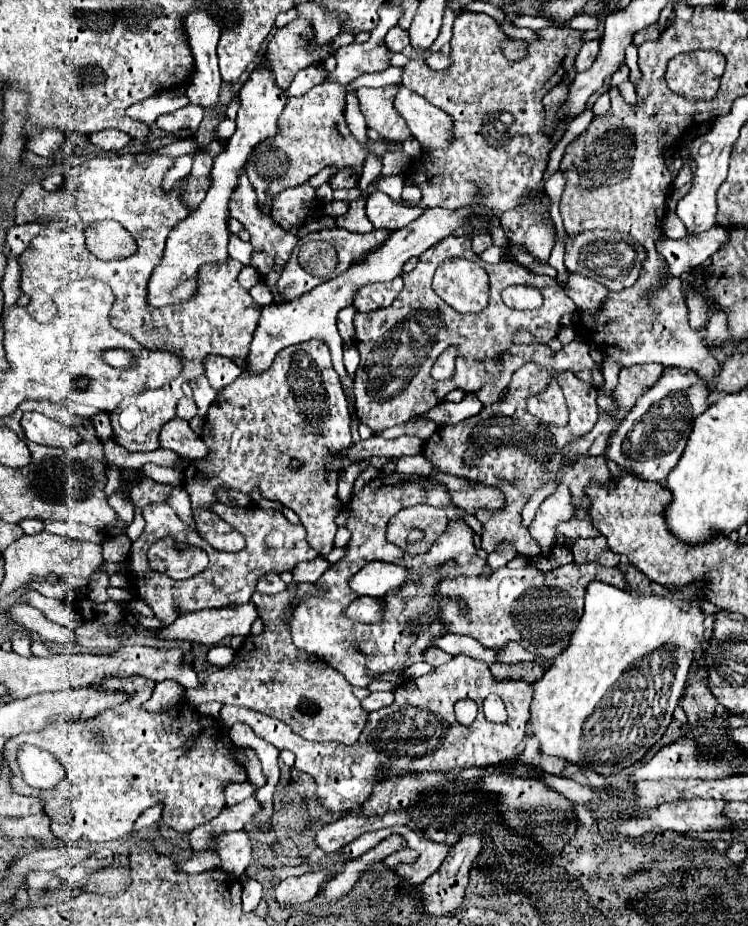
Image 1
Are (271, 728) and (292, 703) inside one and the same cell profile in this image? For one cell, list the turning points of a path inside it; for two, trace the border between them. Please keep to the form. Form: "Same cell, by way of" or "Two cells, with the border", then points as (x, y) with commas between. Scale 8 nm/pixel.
Two cells, with the border (223, 704), (247, 707), (268, 717), (279, 719), (290, 727), (295, 734), (308, 741), (332, 741)

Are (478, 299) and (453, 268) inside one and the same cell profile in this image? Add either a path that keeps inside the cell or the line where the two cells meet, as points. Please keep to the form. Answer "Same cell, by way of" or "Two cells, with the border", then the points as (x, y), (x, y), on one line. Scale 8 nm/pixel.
Same cell, by way of (466, 284)

